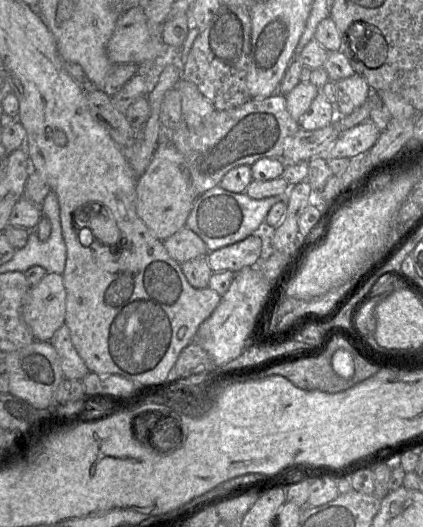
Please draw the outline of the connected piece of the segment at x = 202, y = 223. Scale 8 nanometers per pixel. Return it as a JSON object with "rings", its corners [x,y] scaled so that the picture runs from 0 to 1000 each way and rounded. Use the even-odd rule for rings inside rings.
{"rings":[[[511,353],[466,372],[440,417],[440,431],[485,459],[494,476],[506,476],[624,435],[631,404],[664,380],[674,380],[674,372],[596,378],[582,366],[551,366]]]}

